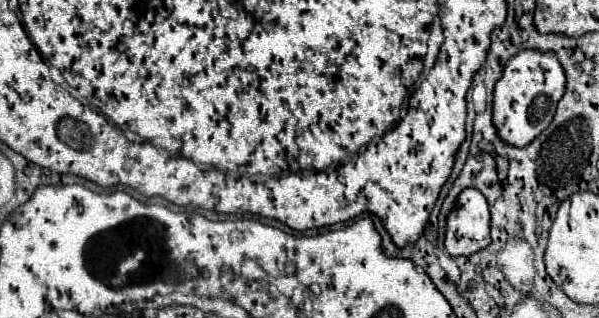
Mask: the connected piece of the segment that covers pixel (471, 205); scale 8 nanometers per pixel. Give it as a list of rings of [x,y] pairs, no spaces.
[[[467,187],[447,215],[445,249],[449,255],[473,255],[491,243],[489,209],[481,191]]]

